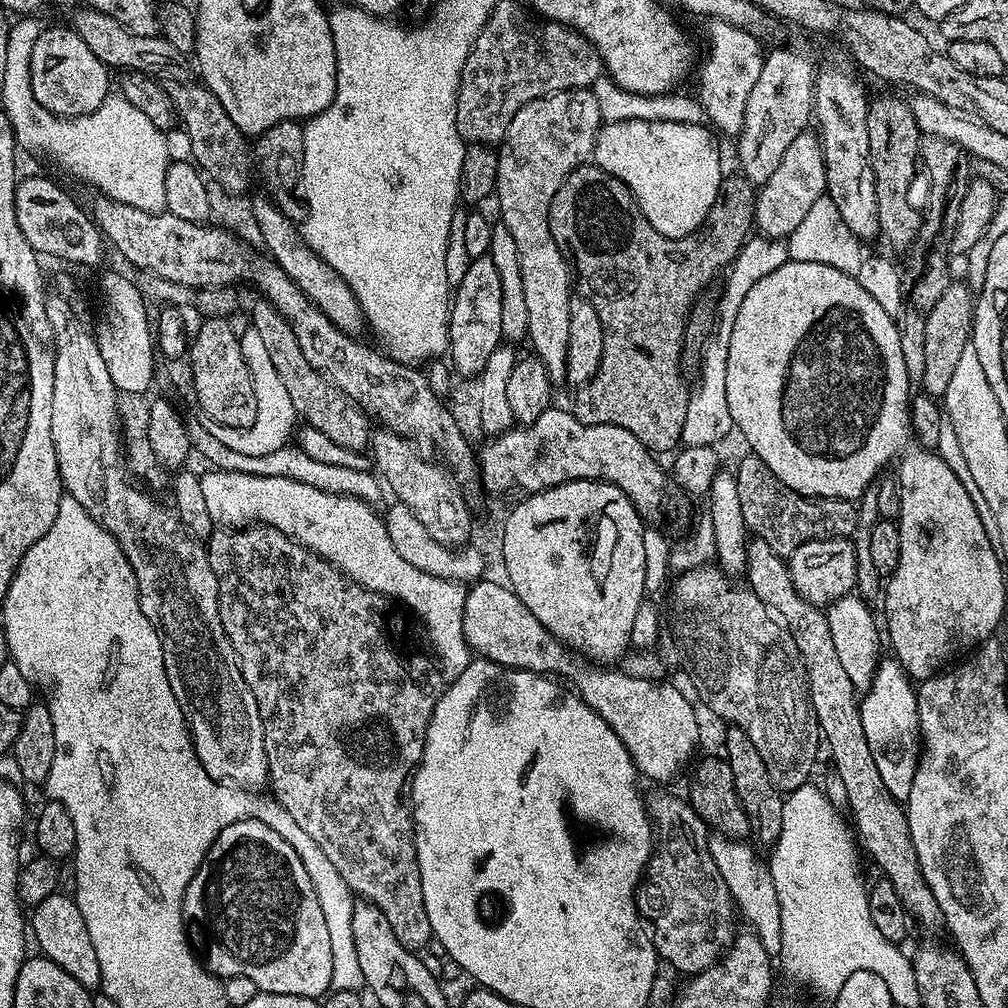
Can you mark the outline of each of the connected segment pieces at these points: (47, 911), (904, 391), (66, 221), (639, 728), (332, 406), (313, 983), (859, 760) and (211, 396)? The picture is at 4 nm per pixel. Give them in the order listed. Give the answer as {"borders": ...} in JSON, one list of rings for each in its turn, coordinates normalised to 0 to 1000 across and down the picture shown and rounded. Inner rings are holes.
{"borders":[[[[57,883],[52,888],[42,891],[42,895],[34,898],[30,905],[30,929],[38,939],[39,947],[44,951],[62,958],[73,974],[82,980],[95,982],[101,974],[101,958],[99,957],[99,944],[93,942],[91,923],[85,919],[83,905],[76,899],[70,888],[63,889],[63,884]]],[[[782,257],[776,264],[772,264],[772,268],[760,272],[760,276],[748,280],[748,284],[740,288],[740,296],[732,308],[732,315],[728,315],[728,327],[724,331],[724,355],[720,359],[720,397],[724,399],[726,420],[746,443],[743,445],[756,454],[756,458],[760,458],[760,462],[764,462],[764,466],[768,466],[768,470],[780,478],[780,482],[789,484],[797,492],[852,493],[874,471],[872,468],[896,446],[897,439],[906,432],[903,382],[890,318],[852,283],[850,275],[840,274],[835,272],[835,268],[827,268],[827,264],[815,264],[812,260]]],[[[28,175],[16,185],[16,215],[26,240],[41,255],[57,254],[71,262],[95,262],[103,254],[105,239],[86,209],[75,203],[75,198],[48,175]]],[[[477,573],[464,583],[464,592],[462,593],[462,601],[460,602],[458,625],[462,629],[462,637],[467,641],[469,648],[471,648],[473,652],[488,655],[492,659],[497,659],[500,663],[517,663],[523,667],[534,667],[545,673],[555,673],[557,676],[563,677],[569,684],[571,689],[581,696],[581,700],[585,700],[585,704],[592,706],[601,716],[601,720],[605,720],[605,724],[609,724],[609,728],[613,728],[613,732],[617,732],[617,736],[621,740],[625,752],[631,757],[632,767],[634,767],[636,771],[644,770],[647,774],[669,773],[670,770],[682,760],[683,753],[689,748],[690,737],[694,734],[694,714],[690,711],[689,700],[667,679],[654,679],[653,676],[642,675],[639,671],[626,671],[623,667],[614,667],[614,662],[600,661],[584,655],[583,652],[578,651],[577,648],[571,647],[554,633],[550,633],[550,629],[546,629],[546,625],[542,625],[542,621],[538,621],[534,617],[534,613],[530,613],[530,609],[526,609],[526,605],[522,605],[522,601],[514,593],[514,589],[510,589],[503,578],[497,577],[497,579],[495,579],[492,575],[484,574],[485,573]]],[[[254,296],[250,302],[250,317],[248,323],[256,327],[256,331],[264,338],[268,356],[272,358],[272,367],[276,367],[276,375],[280,375],[285,390],[292,401],[295,414],[303,422],[319,428],[324,435],[350,448],[361,448],[367,440],[366,414],[361,406],[356,405],[339,387],[335,387],[325,374],[321,373],[308,359],[304,359],[304,351],[300,351],[300,343],[296,343],[296,335],[292,335],[292,327],[276,308],[261,296]]],[[[237,813],[224,823],[216,827],[216,831],[208,839],[200,859],[192,867],[188,879],[185,879],[183,888],[183,919],[187,926],[187,936],[192,941],[197,955],[205,960],[215,970],[228,968],[239,968],[252,973],[252,978],[259,984],[268,986],[292,986],[293,988],[309,988],[317,990],[328,981],[329,971],[327,970],[327,931],[323,924],[323,910],[319,908],[319,899],[315,899],[315,887],[308,875],[308,867],[304,867],[304,859],[300,859],[300,851],[268,819],[264,819],[258,813]]],[[[749,534],[742,537],[740,579],[748,589],[752,589],[752,593],[756,593],[758,600],[778,620],[792,641],[794,656],[798,658],[798,671],[802,675],[802,691],[813,717],[816,737],[825,745],[829,766],[837,777],[837,790],[845,801],[843,813],[852,840],[859,849],[861,844],[862,851],[873,860],[872,868],[887,879],[891,891],[895,891],[895,899],[899,899],[902,910],[908,916],[910,913],[917,921],[934,920],[937,908],[931,899],[931,891],[927,891],[927,883],[923,883],[913,862],[911,847],[903,831],[900,805],[894,795],[887,793],[883,784],[879,784],[871,768],[867,748],[863,748],[863,740],[859,736],[859,724],[855,724],[851,688],[831,653],[818,604],[800,597],[800,593],[788,585],[779,553],[768,550],[760,538]]],[[[225,316],[201,318],[198,326],[193,326],[188,337],[190,353],[190,385],[194,388],[194,397],[198,400],[197,408],[211,422],[219,426],[248,424],[253,415],[252,382],[248,379],[248,367],[244,367],[244,355],[240,355],[240,343],[235,326],[230,326]]]]}

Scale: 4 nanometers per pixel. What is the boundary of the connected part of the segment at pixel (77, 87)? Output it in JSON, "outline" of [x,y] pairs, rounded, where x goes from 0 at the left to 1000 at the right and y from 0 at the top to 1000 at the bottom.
{"outline":[[[70,26],[48,28],[32,41],[30,77],[34,97],[38,97],[38,101],[55,115],[84,115],[97,109],[109,93],[107,74],[107,64],[102,63],[97,54],[85,46],[83,39]]]}

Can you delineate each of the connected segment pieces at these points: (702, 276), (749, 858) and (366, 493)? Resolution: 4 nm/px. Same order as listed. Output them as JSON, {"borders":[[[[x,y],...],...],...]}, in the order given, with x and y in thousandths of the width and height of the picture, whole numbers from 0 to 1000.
{"borders":[[[[580,161],[575,163],[563,177],[554,185],[554,192],[550,192],[544,219],[546,228],[550,232],[550,240],[560,253],[563,255],[566,269],[569,271],[569,282],[573,287],[574,293],[579,294],[593,308],[593,315],[597,315],[597,327],[599,328],[599,346],[597,347],[597,359],[589,371],[589,375],[581,382],[581,388],[575,387],[571,393],[571,402],[565,405],[567,412],[572,413],[578,421],[604,421],[605,423],[617,423],[637,438],[637,442],[648,450],[663,448],[667,443],[675,440],[677,431],[677,419],[681,419],[681,407],[683,406],[683,395],[685,392],[684,382],[679,382],[679,369],[675,366],[675,352],[680,352],[681,336],[680,329],[683,326],[683,314],[687,313],[688,306],[691,305],[694,293],[698,290],[698,285],[709,276],[710,273],[717,271],[725,263],[726,259],[734,251],[734,245],[742,239],[742,235],[747,233],[750,220],[750,195],[752,193],[751,184],[736,173],[730,175],[719,174],[714,181],[712,196],[708,196],[708,204],[704,204],[704,212],[700,212],[696,225],[686,230],[684,234],[678,234],[672,238],[661,236],[645,224],[645,220],[637,212],[635,203],[631,200],[631,195],[617,183],[613,177],[609,177],[601,169],[594,167],[590,161]]],[[[713,827],[703,828],[704,847],[708,847],[708,859],[716,867],[722,886],[726,889],[729,904],[738,908],[741,920],[754,932],[763,948],[773,949],[776,942],[776,899],[772,899],[772,883],[768,883],[768,871],[762,862],[762,853],[754,850],[745,836],[725,833]]],[[[195,410],[184,412],[186,433],[190,440],[189,445],[196,448],[211,465],[228,466],[232,469],[256,470],[257,473],[284,473],[292,477],[301,478],[313,485],[321,486],[324,489],[339,490],[340,492],[353,493],[363,498],[373,507],[379,508],[384,505],[385,497],[381,492],[382,485],[378,477],[364,466],[353,466],[335,460],[316,458],[306,452],[297,442],[285,440],[262,452],[245,452],[241,449],[221,441],[213,432],[213,428]]]]}

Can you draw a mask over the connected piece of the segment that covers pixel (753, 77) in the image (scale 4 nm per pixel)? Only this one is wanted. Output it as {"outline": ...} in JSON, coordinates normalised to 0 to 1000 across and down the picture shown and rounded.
{"outline":[[[716,20],[705,21],[701,25],[702,28],[702,53],[697,53],[696,63],[692,67],[692,75],[694,71],[694,91],[692,98],[699,107],[701,118],[704,120],[705,126],[711,132],[733,136],[734,130],[738,125],[740,117],[740,103],[744,97],[744,91],[748,89],[748,83],[752,81],[752,75],[756,73],[756,65],[758,64],[758,57],[760,48],[757,48],[755,37],[749,36],[746,32],[740,32],[736,28],[730,28],[727,24],[721,24]]]}

